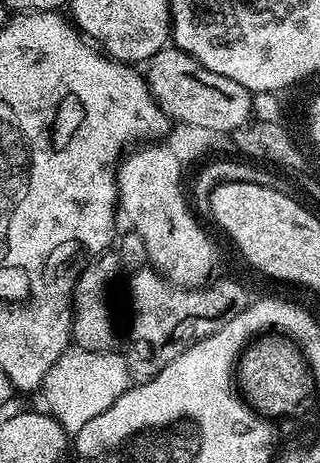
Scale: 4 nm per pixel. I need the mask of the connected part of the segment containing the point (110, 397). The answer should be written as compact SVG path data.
M74 345L55 361L52 369L48 369L41 383L40 395L46 398L45 410L65 429L67 436L73 437L80 433L80 429L84 429L84 425L88 425L88 421L92 421L92 417L100 417L100 413L104 413L104 409L108 409L108 405L112 405L112 401L116 401L116 397L120 397L131 386L130 367L121 354L89 351L81 345Z

